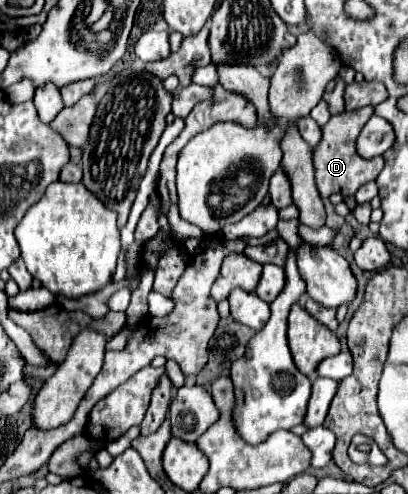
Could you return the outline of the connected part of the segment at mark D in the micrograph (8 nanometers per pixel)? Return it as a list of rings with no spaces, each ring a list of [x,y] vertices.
[[[366,106],[354,112],[342,112],[338,116],[332,116],[326,126],[322,126],[322,144],[314,150],[314,170],[316,170],[316,186],[320,190],[322,198],[328,198],[330,194],[338,192],[342,196],[354,196],[356,190],[372,180],[382,172],[384,158],[376,156],[370,160],[364,160],[356,152],[356,138],[364,124],[370,120],[374,108]]]

